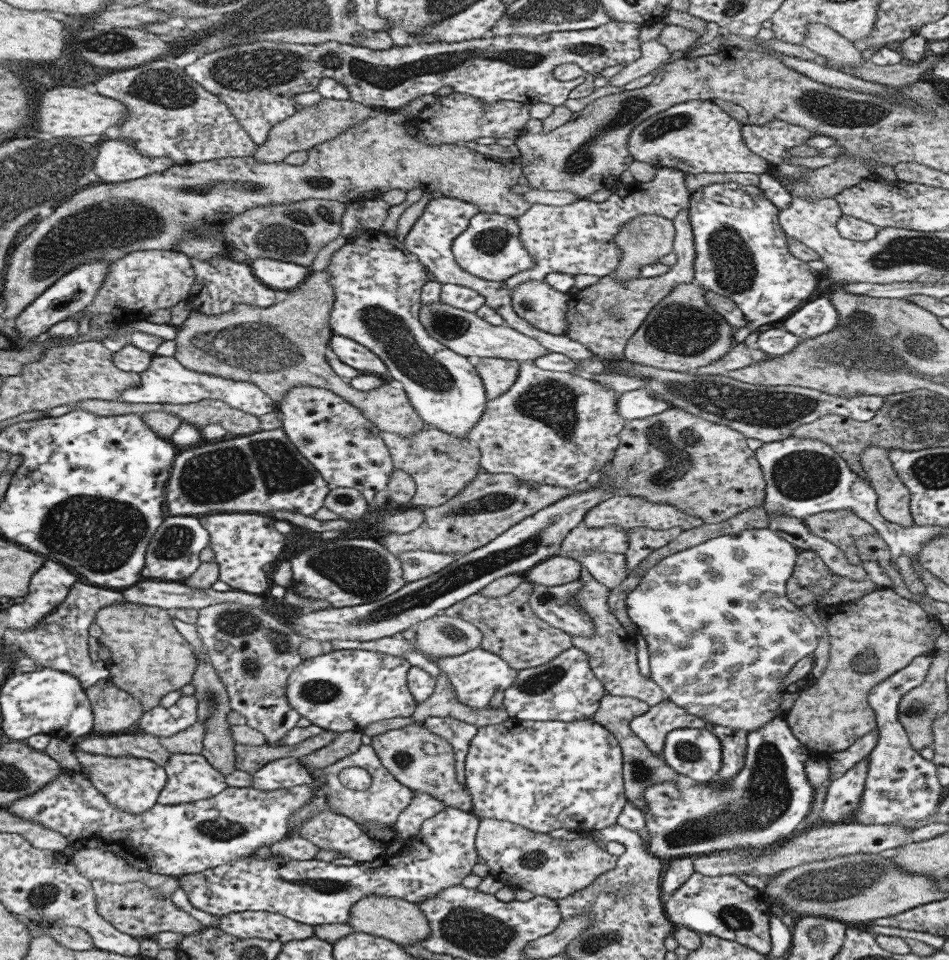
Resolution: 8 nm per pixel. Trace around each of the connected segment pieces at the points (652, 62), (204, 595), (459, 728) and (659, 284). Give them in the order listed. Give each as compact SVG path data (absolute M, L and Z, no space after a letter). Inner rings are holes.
M651 39L640 44L640 58L623 67L616 75L609 78L610 86L624 86L632 82L635 78L640 78L664 62L672 58L672 52L669 52L665 46L662 46L656 39Z
M145 579L128 588L121 589L123 600L126 603L145 604L148 606L157 606L166 610L176 610L177 608L195 608L200 610L213 604L229 603L244 604L250 607L264 607L262 595L254 595L239 590L230 589L226 592L219 592L212 587L194 588L181 581L160 581L158 579Z
M426 717L422 725L432 734L445 738L453 748L455 758L455 779L463 784L465 782L465 758L472 737L477 733L477 728L468 723L452 717Z
M688 209L681 210L674 218L675 237L673 252L677 262L668 272L659 277L638 277L627 281L617 281L608 275L599 277L598 282L588 288L579 289L570 294L568 299L566 321L567 336L575 342L582 343L593 355L609 359L623 359L628 340L640 329L648 313L668 296L677 284L694 282L694 259L696 258L694 235L690 226Z

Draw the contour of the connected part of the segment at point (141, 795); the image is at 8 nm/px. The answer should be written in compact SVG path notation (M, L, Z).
M76 749L75 755L81 766L80 771L83 769L89 774L89 780L106 797L108 804L132 816L140 816L157 804L158 795L167 781L165 768L145 758L136 758L130 754L111 757Z

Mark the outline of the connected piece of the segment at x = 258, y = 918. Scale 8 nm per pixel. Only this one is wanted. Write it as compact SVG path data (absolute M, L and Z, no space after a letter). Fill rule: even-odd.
M244 911L224 915L217 927L236 939L261 939L288 943L314 937L313 927L273 912Z

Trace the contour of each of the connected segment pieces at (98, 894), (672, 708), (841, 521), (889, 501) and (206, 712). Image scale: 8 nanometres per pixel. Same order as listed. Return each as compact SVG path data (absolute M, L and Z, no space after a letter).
M94 880L92 888L98 914L123 934L138 939L152 938L158 932L175 932L184 936L200 932L205 928L191 914L180 910L169 898L158 898L155 890L144 883L132 881L116 884L104 880Z
M665 699L631 720L631 729L655 754L662 754L666 735L676 728L708 728L706 720L695 717L683 708Z
M853 510L824 511L807 516L803 523L814 535L830 541L845 552L848 562L859 564L855 542L864 535L878 535L877 530L858 518Z
M870 445L860 456L860 465L864 469L865 478L877 494L877 509L888 522L900 526L912 526L913 518L909 509L910 493L906 485L899 479L892 462L889 461L889 452L884 447Z
M206 655L206 661L200 663L197 660L197 667L190 682L196 687L194 695L198 699L197 720L200 721L207 729L203 738L203 749L201 754L206 760L225 776L235 771L234 746L236 745L229 731L229 722L227 714L232 711L229 705L228 693L226 687L217 675L216 669L212 666Z

